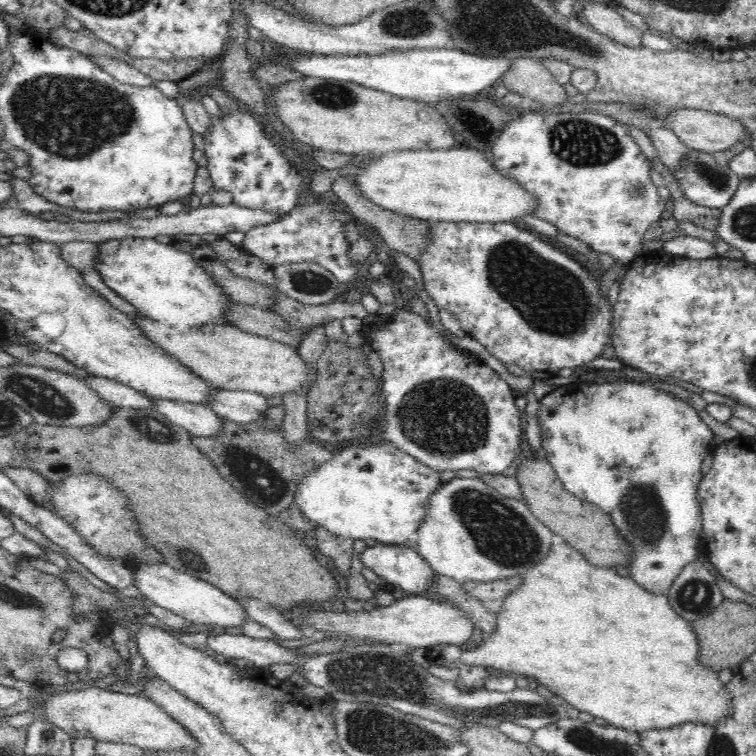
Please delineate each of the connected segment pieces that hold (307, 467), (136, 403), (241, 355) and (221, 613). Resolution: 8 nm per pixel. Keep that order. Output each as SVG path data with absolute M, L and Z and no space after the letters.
M220 417L219 419L221 420L222 432L216 438L214 436L212 438L202 438L192 435L192 444L210 459L211 464L214 464L214 468L218 468L218 474L226 482L230 482L234 490L238 490L252 504L264 508L270 516L280 516L280 512L284 512L293 502L297 486L306 477L306 474L312 471L314 467L330 460L330 457L334 456L334 453L330 452L330 446L328 447L325 444L315 441L311 435L306 436L306 440L298 443L297 447L296 445L290 445L285 438L283 425L278 426L276 432L272 428L271 432L263 425L266 422L266 418L246 424L232 422L224 417Z
M92 374L82 379L88 386L96 390L104 400L111 402L116 407L155 410L151 397L129 386Z
M146 315L130 316L133 323L158 348L177 358L204 382L224 390L245 390L257 392L265 397L284 396L306 387L310 390L317 379L317 369L308 366L296 348L263 336L241 331L237 326L226 325L219 331L214 329L204 333L182 332L168 323L156 321Z
M152 563L151 565L128 565L133 574L136 588L139 589L143 598L151 604L161 606L166 610L184 617L186 621L194 624L212 624L214 629L223 631L227 627L241 628L242 622L250 621L243 609L243 604L220 590L217 586L179 571L168 563Z

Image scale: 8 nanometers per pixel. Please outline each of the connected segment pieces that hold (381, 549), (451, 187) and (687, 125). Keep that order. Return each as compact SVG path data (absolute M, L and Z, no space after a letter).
M380 544L366 547L358 555L366 568L390 586L400 588L398 594L422 594L431 590L434 569L411 547Z
M455 146L442 150L406 150L391 153L381 158L375 157L366 168L353 172L356 189L364 198L386 211L396 212L404 217L426 220L434 227L442 222L466 223L517 223L524 216L534 216L535 201L530 193L514 183L510 177L502 175L498 167L485 160L478 150Z
M681 108L670 111L664 118L662 126L674 131L674 134L689 148L708 153L720 153L732 148L733 144L750 139L751 148L752 133L746 134L744 125L740 120L727 117L715 112L698 109Z

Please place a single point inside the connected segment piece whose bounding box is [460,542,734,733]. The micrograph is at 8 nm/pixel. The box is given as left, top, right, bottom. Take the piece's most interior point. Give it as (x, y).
(610, 648)

